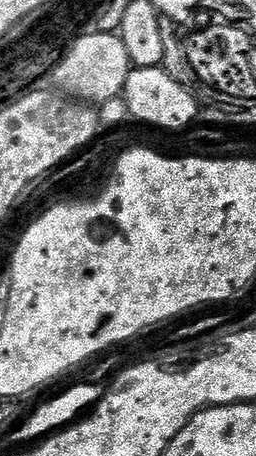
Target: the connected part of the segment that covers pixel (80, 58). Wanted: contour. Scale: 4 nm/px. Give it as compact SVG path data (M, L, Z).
M83 32L67 49L61 63L54 68L52 80L63 94L82 103L101 103L122 97L122 89L132 68L122 38L113 33Z

